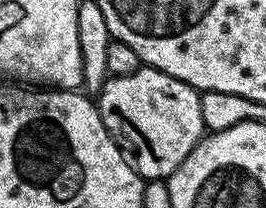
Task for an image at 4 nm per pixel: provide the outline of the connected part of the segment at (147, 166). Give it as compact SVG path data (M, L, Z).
M141 65L130 74L113 75L99 91L97 100L99 114L110 136L119 144L120 150L128 155L135 170L145 180L166 180L190 156L190 152L200 143L206 131L202 120L200 94L182 80L170 76L166 72L156 70L152 66Z

